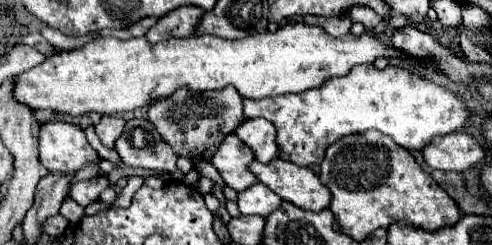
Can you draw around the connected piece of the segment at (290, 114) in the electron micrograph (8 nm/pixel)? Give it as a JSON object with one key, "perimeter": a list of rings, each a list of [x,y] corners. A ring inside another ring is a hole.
{"perimeter":[[[357,64],[343,78],[331,78],[319,88],[299,92],[295,96],[277,96],[265,100],[245,100],[243,102],[245,118],[267,118],[277,128],[277,144],[281,148],[281,158],[299,166],[315,168],[321,164],[325,150],[347,134],[359,134],[365,130],[377,130],[391,136],[399,146],[407,150],[423,150],[433,138],[447,136],[465,128],[471,118],[471,110],[463,104],[461,96],[455,92],[437,86],[431,80],[415,76],[407,66],[389,64],[383,70],[377,70],[373,64]]]}

